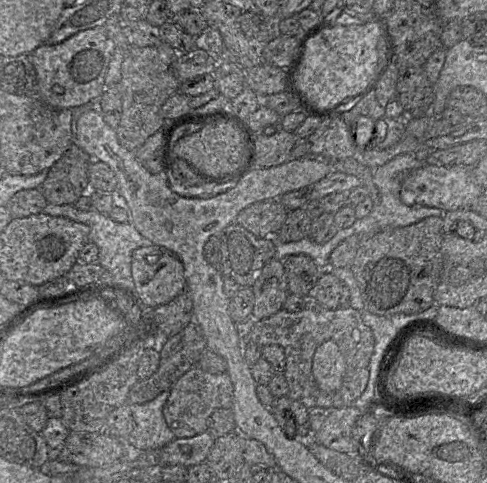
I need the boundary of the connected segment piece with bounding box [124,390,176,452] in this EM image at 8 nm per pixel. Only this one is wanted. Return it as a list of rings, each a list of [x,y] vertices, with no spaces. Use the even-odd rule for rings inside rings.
[[[166,390],[143,404],[130,404],[135,427],[124,441],[132,451],[161,449],[176,436],[168,427],[163,408],[171,394]]]

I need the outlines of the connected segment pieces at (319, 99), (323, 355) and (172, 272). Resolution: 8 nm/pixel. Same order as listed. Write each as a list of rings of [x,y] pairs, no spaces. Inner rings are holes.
[[[377,23],[336,25],[332,28],[323,29],[318,33],[310,35],[305,40],[299,59],[291,72],[291,87],[307,107],[314,110],[331,108],[346,96],[358,93],[368,85],[374,76],[379,59],[384,57],[384,51],[385,44],[380,37],[379,25]]]
[[[333,340],[322,343],[312,359],[312,373],[317,386],[325,392],[340,389],[345,373],[345,361]]]
[[[155,244],[138,248],[133,252],[132,277],[136,294],[148,309],[155,309],[171,302],[187,289],[182,260],[169,249]]]

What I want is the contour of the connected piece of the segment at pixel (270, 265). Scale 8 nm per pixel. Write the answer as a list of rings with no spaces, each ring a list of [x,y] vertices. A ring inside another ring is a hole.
[[[271,259],[259,273],[252,290],[255,296],[252,316],[256,321],[268,318],[283,309],[289,295],[283,262]]]

